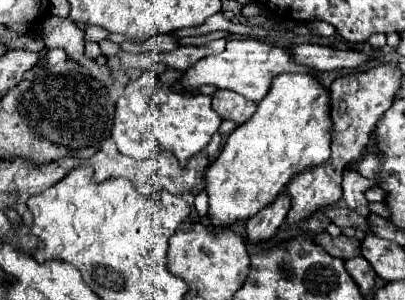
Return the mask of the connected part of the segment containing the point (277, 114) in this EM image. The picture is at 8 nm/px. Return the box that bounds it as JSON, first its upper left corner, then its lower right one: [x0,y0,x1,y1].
[206,74,332,242]

